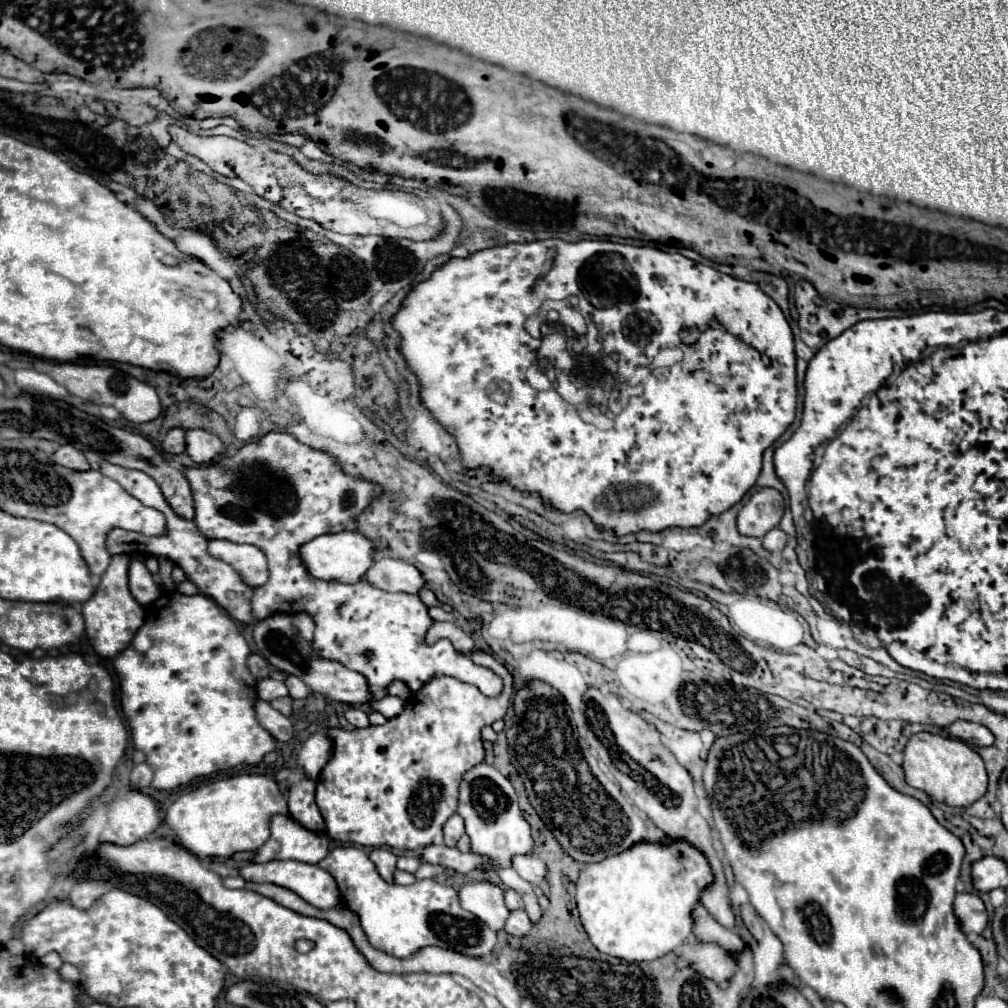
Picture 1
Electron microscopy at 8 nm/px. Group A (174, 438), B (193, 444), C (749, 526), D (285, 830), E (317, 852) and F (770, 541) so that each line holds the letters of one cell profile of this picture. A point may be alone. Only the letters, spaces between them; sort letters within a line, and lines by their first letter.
A
B
C
D E
F

